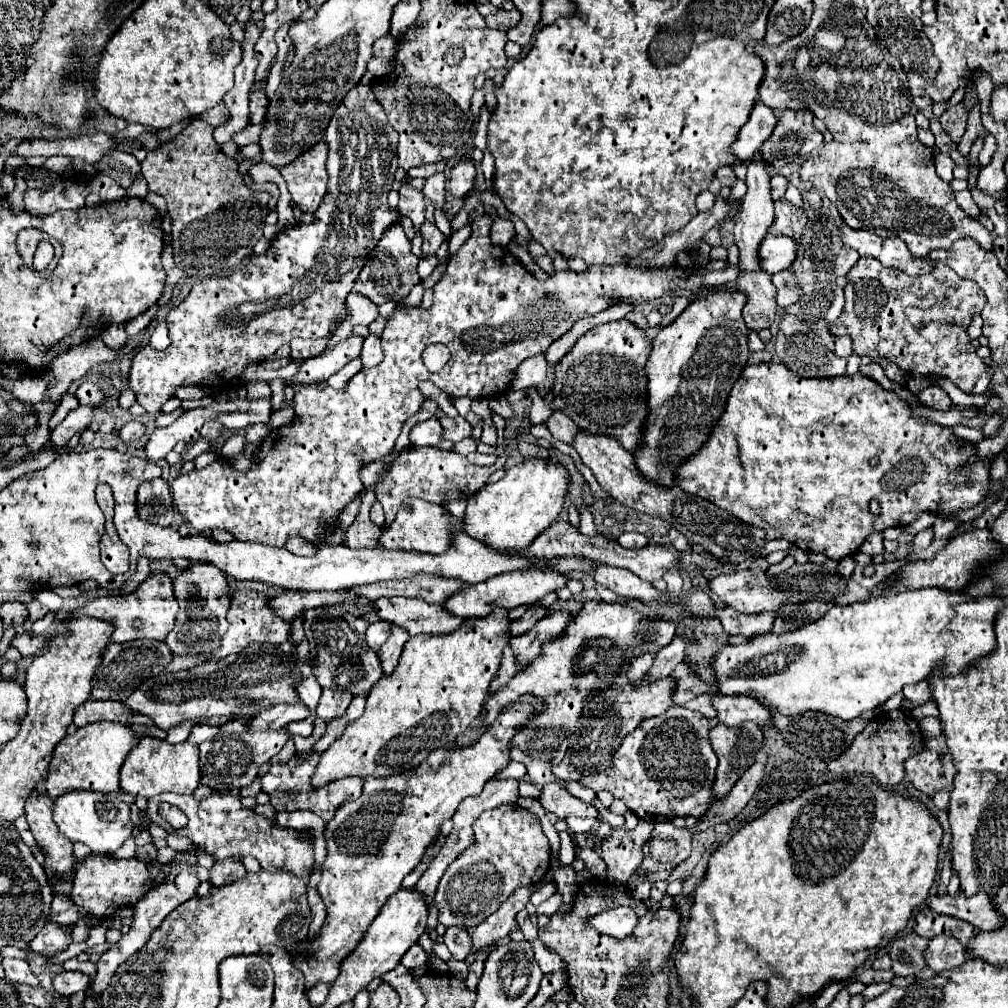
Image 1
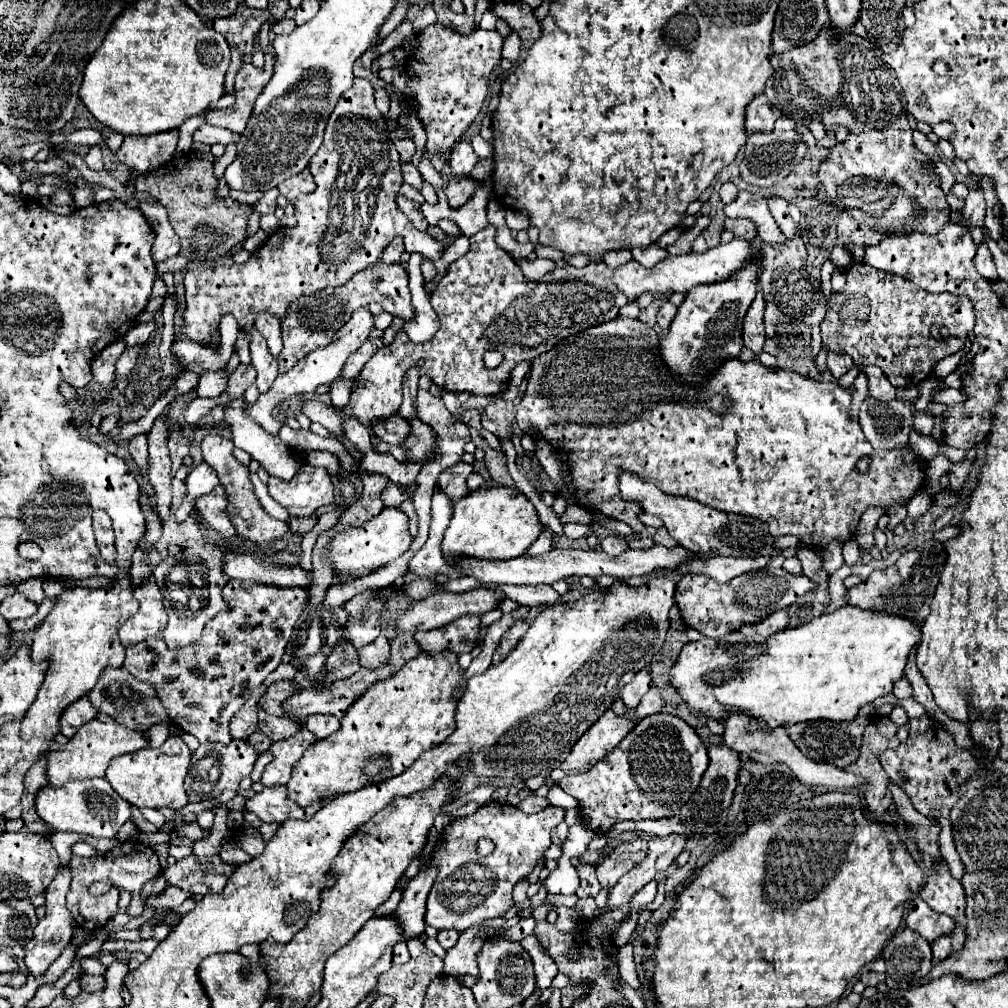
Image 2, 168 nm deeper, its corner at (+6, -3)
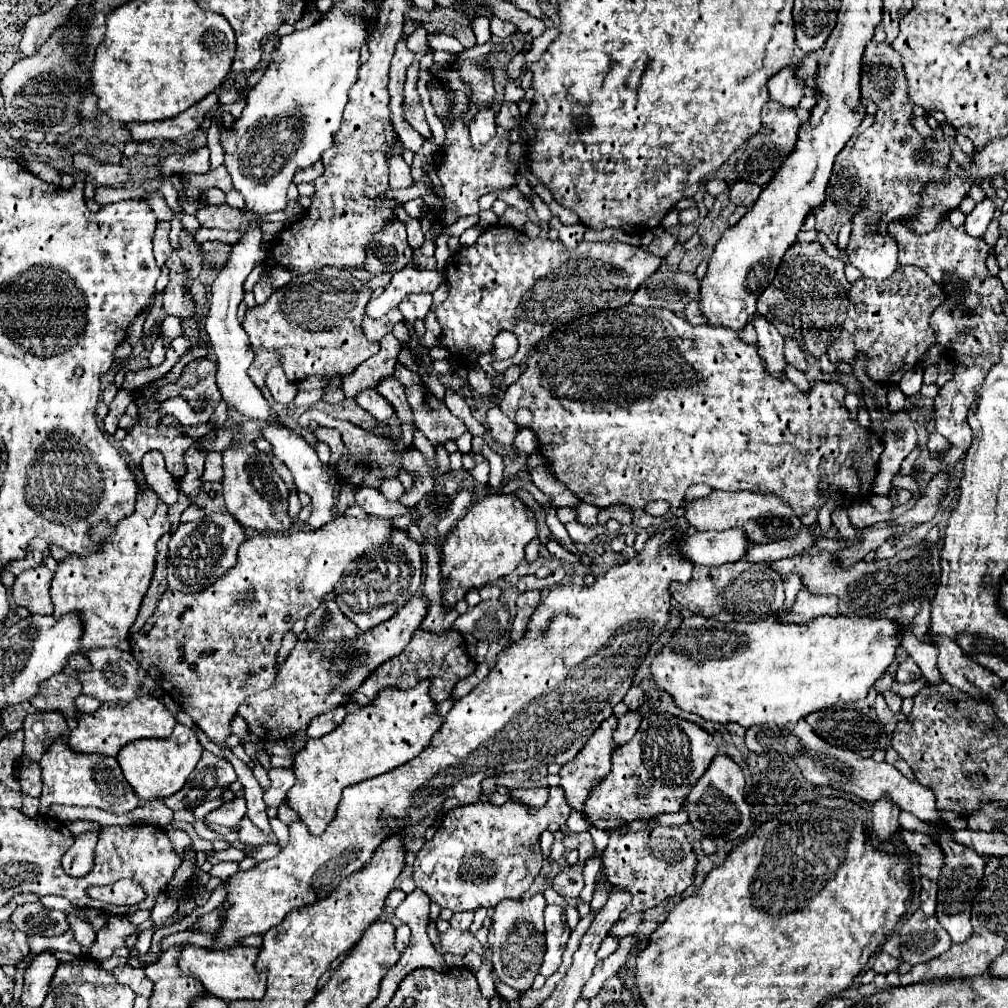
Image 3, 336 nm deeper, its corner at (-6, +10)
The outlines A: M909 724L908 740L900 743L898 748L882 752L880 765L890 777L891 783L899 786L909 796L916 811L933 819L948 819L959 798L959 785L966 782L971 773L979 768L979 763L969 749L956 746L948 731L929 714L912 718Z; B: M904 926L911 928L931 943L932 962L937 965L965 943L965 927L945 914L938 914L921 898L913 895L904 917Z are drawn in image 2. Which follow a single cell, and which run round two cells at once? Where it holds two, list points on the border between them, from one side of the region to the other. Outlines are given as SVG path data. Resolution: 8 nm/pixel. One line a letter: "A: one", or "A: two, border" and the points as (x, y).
A: one
B: two, border (955, 923), (954, 932), (951, 935), (943, 935), (930, 942)

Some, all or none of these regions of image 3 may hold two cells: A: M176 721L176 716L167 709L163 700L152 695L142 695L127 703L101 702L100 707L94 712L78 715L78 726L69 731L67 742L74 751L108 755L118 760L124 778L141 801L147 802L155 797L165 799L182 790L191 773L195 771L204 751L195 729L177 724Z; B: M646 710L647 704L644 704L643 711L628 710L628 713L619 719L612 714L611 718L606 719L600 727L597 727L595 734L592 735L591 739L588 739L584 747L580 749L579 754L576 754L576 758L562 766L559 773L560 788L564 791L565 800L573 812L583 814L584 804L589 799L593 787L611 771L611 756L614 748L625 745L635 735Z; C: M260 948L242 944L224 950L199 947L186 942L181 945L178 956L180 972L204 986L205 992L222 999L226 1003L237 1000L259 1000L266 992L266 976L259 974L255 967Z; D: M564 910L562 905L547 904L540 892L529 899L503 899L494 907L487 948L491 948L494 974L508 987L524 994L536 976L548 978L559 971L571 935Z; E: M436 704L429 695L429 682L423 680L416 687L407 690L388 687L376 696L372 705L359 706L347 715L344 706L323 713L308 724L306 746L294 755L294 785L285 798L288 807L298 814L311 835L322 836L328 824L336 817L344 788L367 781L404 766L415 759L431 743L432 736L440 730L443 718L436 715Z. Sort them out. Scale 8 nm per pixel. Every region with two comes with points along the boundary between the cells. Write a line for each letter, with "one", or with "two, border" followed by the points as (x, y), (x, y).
A: two, border (177, 724), (168, 736), (146, 737), (128, 742), (117, 753), (115, 758)
B: two, border (617, 719), (611, 735), (611, 744), (614, 747)
C: one
D: two, border (546, 903), (542, 911), (545, 947), (538, 970), (540, 974)
E: two, border (346, 714), (343, 721), (327, 734), (319, 738), (308, 738)

